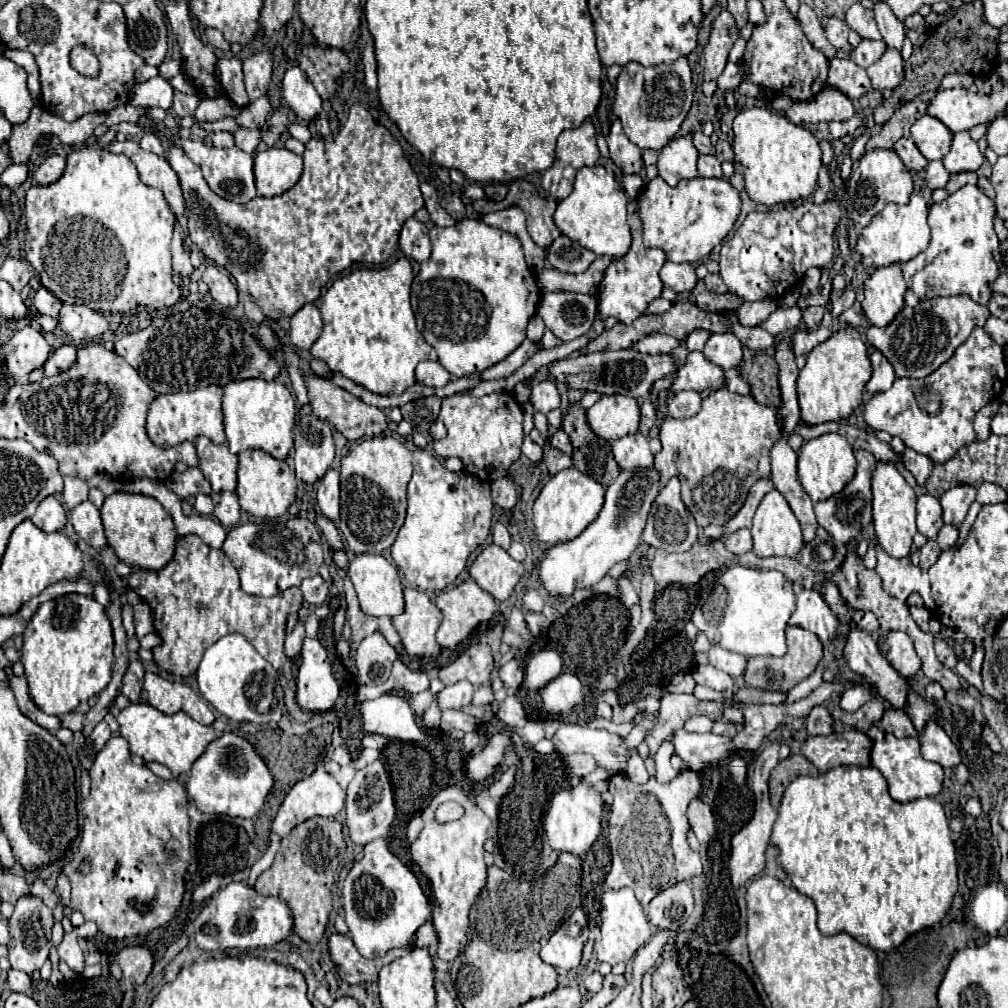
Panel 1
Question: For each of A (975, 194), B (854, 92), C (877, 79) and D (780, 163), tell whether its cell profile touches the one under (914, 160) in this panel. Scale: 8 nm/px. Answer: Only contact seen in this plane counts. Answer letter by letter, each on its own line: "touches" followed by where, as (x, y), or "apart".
A: apart
B: apart
C: apart
D: apart

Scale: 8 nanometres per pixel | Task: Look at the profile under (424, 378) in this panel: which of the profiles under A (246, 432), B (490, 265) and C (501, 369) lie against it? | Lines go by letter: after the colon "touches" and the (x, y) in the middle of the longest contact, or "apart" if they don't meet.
A: apart
B: touches (444, 367)
C: apart

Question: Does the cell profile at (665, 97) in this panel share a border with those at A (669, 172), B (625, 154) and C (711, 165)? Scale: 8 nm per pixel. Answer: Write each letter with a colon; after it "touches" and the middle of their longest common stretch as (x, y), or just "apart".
A: touches (666, 143)
B: touches (627, 136)
C: apart

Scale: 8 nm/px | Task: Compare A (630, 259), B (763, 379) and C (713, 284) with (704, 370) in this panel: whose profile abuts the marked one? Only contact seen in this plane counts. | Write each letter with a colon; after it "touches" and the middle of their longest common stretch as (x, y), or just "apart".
A: apart
B: apart
C: apart

